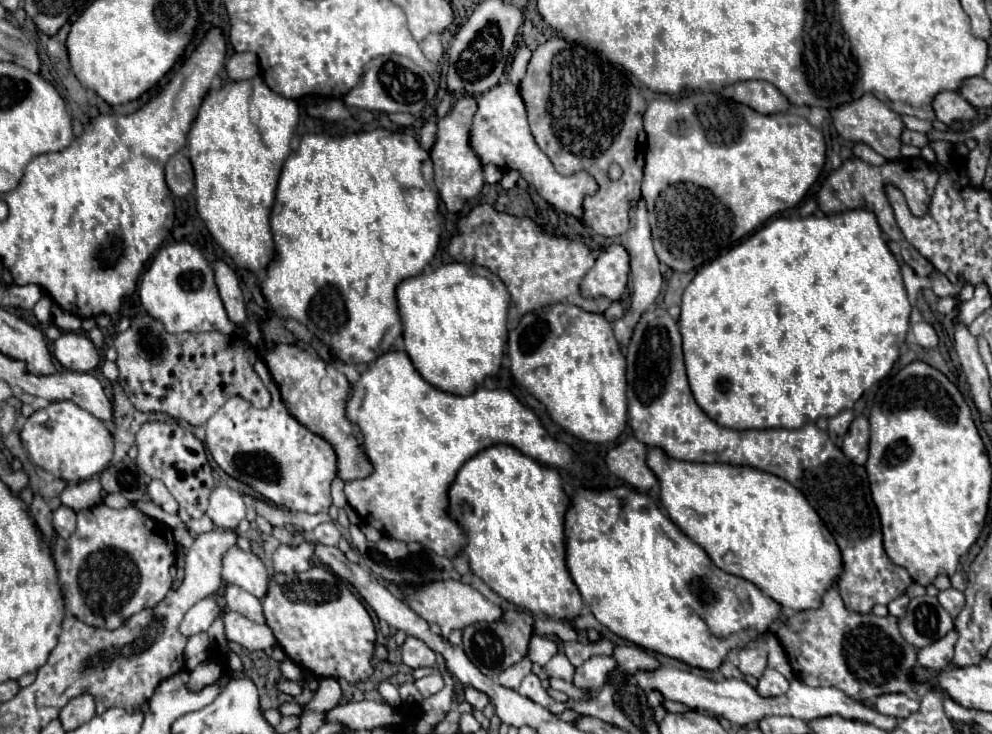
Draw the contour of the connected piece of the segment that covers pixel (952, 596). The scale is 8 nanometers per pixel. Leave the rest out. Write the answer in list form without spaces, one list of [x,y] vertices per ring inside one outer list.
[[[949,588],[949,590],[943,590],[943,592],[939,592],[939,604],[953,616],[953,618],[957,618],[957,614],[963,610],[963,606],[965,606],[965,596],[963,596],[963,592],[959,592],[959,590],[955,590],[955,588]]]

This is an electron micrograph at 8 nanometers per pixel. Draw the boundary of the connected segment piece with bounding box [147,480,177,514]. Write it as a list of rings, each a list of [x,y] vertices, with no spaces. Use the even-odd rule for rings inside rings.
[[[151,480],[151,484],[147,486],[147,494],[149,494],[149,498],[151,498],[157,506],[161,506],[165,512],[177,514],[177,502],[175,502],[175,498],[169,494],[169,490],[165,488],[163,482]]]

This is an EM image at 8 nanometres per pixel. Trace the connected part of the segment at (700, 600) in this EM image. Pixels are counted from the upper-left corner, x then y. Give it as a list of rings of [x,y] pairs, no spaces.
[[[623,486],[601,492],[585,488],[577,490],[565,516],[565,540],[569,574],[593,616],[617,636],[645,650],[675,658],[687,666],[717,670],[727,658],[729,650],[747,646],[750,640],[765,634],[769,626],[779,620],[781,606],[777,602],[765,596],[749,580],[737,578],[713,566],[709,556],[667,516],[663,516],[663,512],[647,494],[639,494]]]

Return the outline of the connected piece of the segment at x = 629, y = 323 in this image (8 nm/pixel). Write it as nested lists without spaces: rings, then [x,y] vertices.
[[[643,198],[629,210],[629,220],[631,220],[631,228],[627,232],[627,252],[631,256],[631,276],[633,276],[633,296],[631,296],[631,306],[627,310],[627,314],[617,320],[613,324],[613,330],[615,330],[615,336],[619,340],[619,344],[627,344],[631,340],[631,332],[637,324],[637,320],[641,318],[641,314],[649,308],[649,304],[655,302],[655,298],[659,296],[661,292],[661,286],[663,286],[663,278],[661,278],[661,272],[659,272],[659,260],[653,252],[653,242],[651,242],[651,230],[649,230],[649,220],[647,220],[647,208],[645,208],[645,202]]]

